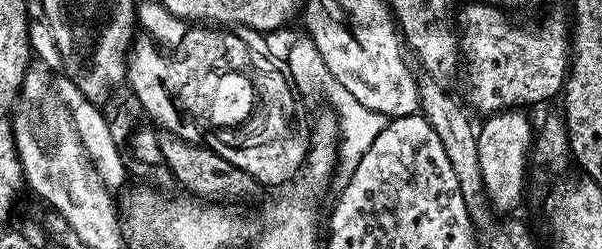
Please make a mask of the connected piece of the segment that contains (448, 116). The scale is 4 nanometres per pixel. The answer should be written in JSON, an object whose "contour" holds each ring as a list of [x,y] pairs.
{"contour":[[[420,73],[419,80],[419,110],[428,124],[437,132],[445,147],[445,156],[449,156],[449,164],[453,164],[453,172],[457,176],[457,184],[461,184],[461,196],[465,196],[465,208],[469,212],[472,223],[482,228],[491,222],[493,210],[487,198],[485,183],[481,178],[481,167],[477,156],[476,127],[471,127],[471,118],[446,94],[444,87],[429,75]]]}

